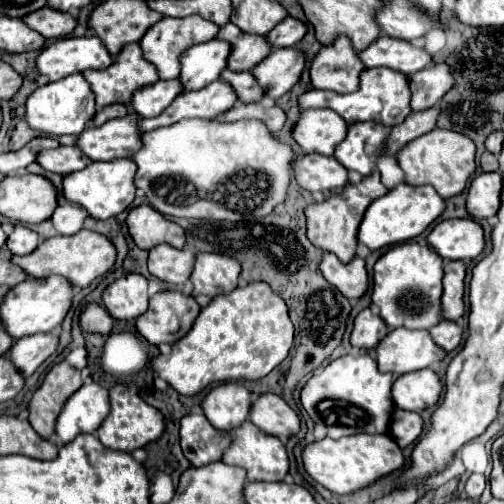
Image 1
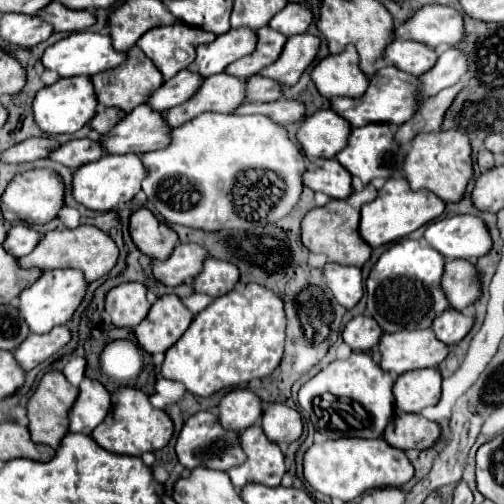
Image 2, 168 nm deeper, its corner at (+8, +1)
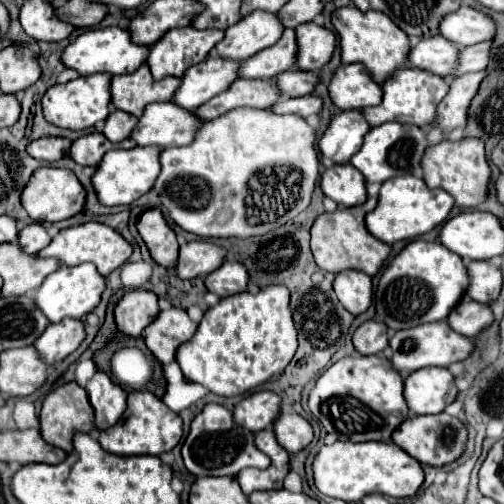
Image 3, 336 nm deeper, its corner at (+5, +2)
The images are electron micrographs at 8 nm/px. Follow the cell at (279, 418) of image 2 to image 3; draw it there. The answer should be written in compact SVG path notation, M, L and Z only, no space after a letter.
M281 413L273 423L279 445L289 453L299 453L313 441L313 427L297 413Z

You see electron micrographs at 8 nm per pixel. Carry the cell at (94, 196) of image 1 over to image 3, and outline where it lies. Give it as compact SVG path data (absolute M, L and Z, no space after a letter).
M155 145L133 147L133 149L113 149L111 153L105 153L101 165L97 167L97 173L93 175L93 187L97 191L99 201L103 205L131 205L141 195L145 195L161 173L159 153L161 149Z

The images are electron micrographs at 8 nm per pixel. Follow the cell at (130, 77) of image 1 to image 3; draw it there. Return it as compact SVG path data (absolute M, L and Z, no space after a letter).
M141 65L135 73L113 77L111 83L113 105L115 109L141 117L145 105L155 101L171 101L179 85L181 79L175 77L165 77L161 81L155 81L149 73L149 67Z

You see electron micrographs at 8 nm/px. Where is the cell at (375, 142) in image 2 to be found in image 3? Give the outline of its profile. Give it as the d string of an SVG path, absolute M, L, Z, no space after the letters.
M383 123L379 127L373 127L367 137L365 143L361 147L359 153L355 153L355 157L351 157L351 165L355 165L367 181L387 181L391 177L399 177L399 175L415 175L421 177L423 169L421 169L421 157L427 149L427 133L417 127L417 125L403 125L403 123Z

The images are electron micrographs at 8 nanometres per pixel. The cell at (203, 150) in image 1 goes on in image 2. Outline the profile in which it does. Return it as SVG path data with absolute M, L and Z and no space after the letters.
M206 112L172 128L170 144L162 150L142 154L142 164L148 172L142 180L142 190L166 222L216 232L224 228L252 230L286 216L300 198L300 176L306 170L306 156L288 138L286 130L266 116Z

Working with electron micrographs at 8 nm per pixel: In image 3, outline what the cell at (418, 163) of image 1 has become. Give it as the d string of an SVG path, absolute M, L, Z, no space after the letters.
M465 137L461 141L441 141L437 145L431 145L421 161L421 167L425 171L423 179L429 189L443 189L459 207L477 207L485 201L489 193L489 181L491 181L491 167L487 163L483 141Z

